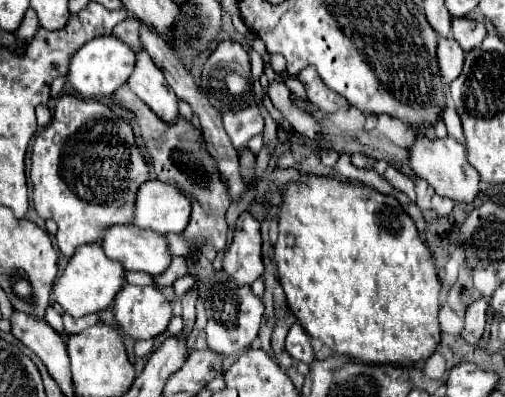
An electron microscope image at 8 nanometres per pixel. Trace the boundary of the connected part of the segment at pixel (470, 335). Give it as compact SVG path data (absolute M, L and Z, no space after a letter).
M480 297L476 299L468 311L466 311L466 321L464 321L464 331L462 331L462 337L466 343L476 343L484 329L486 329L486 297Z

